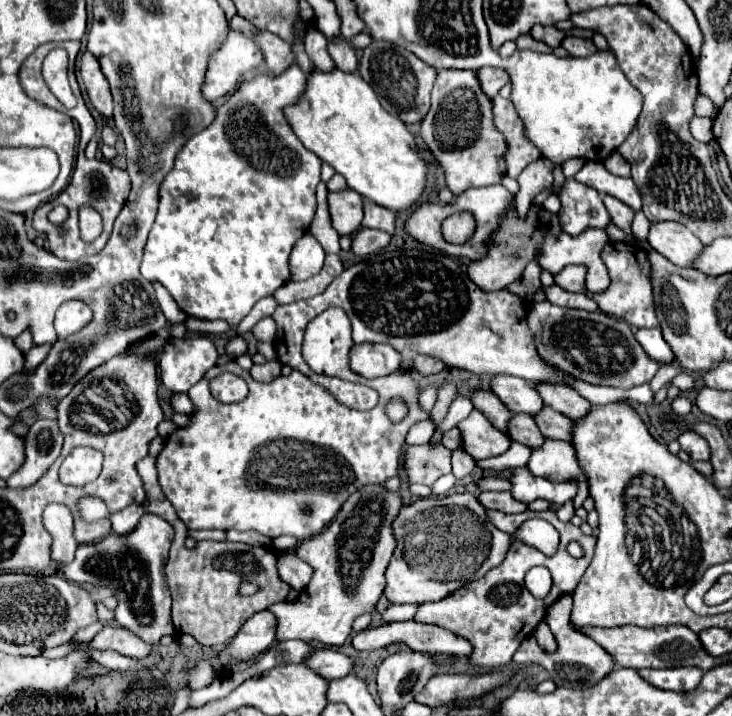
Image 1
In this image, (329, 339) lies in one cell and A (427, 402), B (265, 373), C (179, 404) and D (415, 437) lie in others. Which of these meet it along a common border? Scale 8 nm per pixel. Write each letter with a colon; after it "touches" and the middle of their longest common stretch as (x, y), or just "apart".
A: touches (420, 403)
B: touches (261, 382)
C: touches (192, 402)
D: touches (410, 427)

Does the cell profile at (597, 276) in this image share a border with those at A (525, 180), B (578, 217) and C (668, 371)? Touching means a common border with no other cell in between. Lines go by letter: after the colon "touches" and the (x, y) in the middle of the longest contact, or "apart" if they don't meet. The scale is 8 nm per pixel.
A: touches (525, 214)
B: touches (580, 231)
C: apart

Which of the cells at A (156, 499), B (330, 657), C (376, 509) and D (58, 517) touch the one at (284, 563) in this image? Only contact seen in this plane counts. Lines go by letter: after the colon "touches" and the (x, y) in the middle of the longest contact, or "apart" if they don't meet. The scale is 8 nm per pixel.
A: touches (280, 575)
B: apart
C: touches (309, 565)
D: apart

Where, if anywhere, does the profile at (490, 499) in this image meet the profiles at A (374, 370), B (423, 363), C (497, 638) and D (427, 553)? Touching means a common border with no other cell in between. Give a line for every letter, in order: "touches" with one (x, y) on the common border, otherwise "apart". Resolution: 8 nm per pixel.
A: apart
B: apart
C: touches (506, 512)
D: touches (481, 504)

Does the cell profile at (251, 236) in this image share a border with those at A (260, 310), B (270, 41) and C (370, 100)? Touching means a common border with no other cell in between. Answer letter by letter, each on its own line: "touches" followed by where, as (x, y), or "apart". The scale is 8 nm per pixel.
A: touches (251, 309)
B: touches (283, 72)
C: touches (291, 126)

